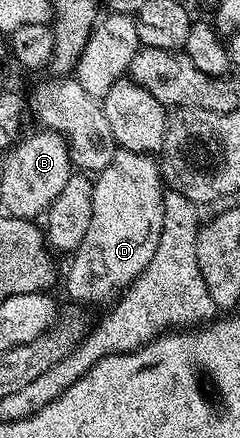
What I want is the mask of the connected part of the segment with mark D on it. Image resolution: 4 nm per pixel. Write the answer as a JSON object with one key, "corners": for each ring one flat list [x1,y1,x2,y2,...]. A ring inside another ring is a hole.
{"corners":[[117,150,110,165,106,165,106,169,98,173,92,188,94,189,94,213,90,217,90,229,86,229,86,237,82,245,78,245,78,249,71,256,72,264,68,267,68,280,64,283,69,297,77,299,80,303,104,303,107,299,112,301,125,288,131,286,154,257,163,229,166,188,160,177,160,164,152,155]]}

